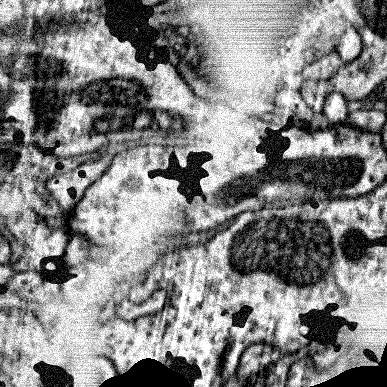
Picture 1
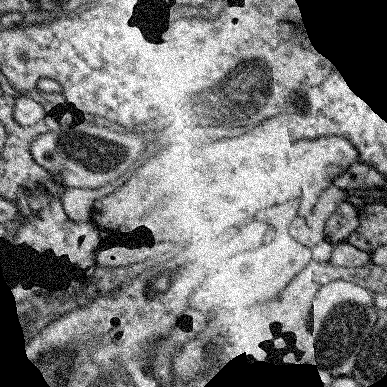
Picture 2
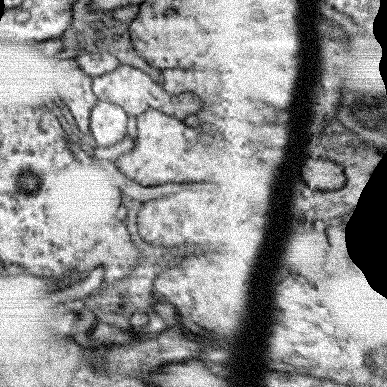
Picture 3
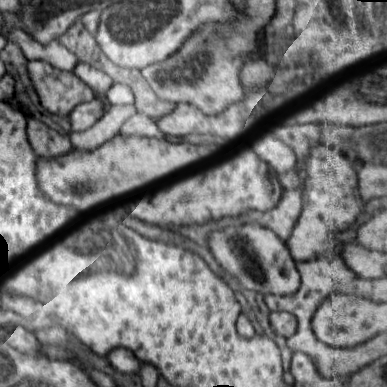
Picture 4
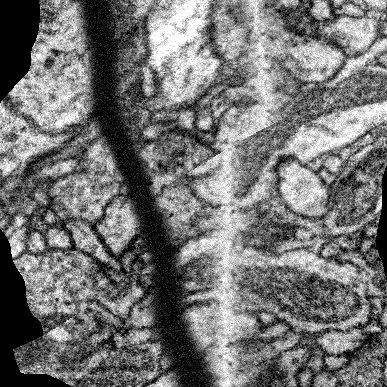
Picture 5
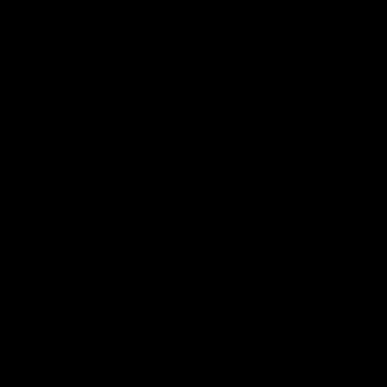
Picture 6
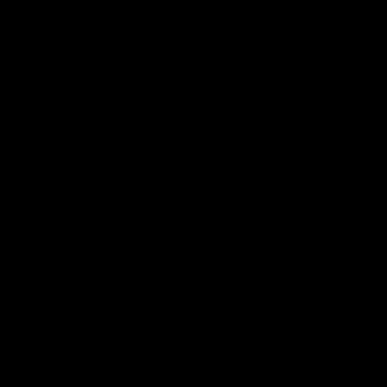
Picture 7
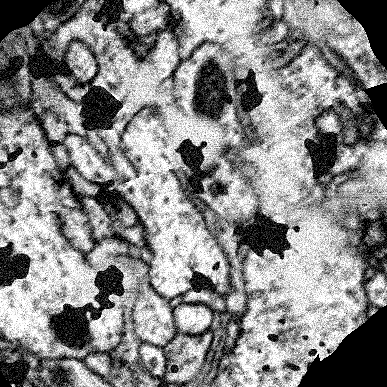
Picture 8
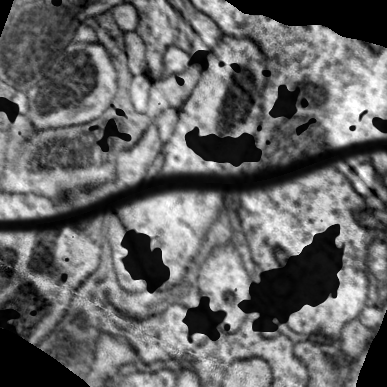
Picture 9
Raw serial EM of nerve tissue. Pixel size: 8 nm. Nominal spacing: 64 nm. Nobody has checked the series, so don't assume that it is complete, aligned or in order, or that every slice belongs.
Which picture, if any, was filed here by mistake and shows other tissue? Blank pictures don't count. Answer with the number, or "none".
5

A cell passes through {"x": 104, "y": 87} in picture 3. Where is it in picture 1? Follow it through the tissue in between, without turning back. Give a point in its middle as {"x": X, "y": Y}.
{"x": 328, "y": 68}

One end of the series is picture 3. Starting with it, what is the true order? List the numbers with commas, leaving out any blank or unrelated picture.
3, 8, 2, 4, 9, 1

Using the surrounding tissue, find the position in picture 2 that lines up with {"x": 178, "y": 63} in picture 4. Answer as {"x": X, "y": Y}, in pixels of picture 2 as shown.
{"x": 286, "y": 279}

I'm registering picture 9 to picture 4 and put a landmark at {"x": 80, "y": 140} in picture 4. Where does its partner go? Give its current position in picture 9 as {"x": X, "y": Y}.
{"x": 197, "y": 74}

